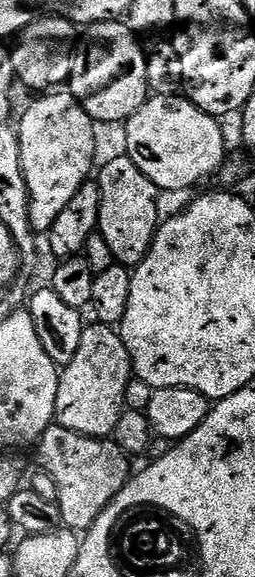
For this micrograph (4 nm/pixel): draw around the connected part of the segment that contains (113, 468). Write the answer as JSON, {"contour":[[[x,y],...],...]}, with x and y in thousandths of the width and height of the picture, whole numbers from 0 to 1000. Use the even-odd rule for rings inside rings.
{"contour":[[[200,735],[141,768],[145,780],[149,801],[165,806],[153,808],[161,820],[204,825],[204,839],[220,839],[239,910],[263,919],[349,920],[353,910],[384,899],[392,887],[408,887],[420,873],[494,844],[518,827],[514,795],[431,759],[349,759],[247,738]]]}

